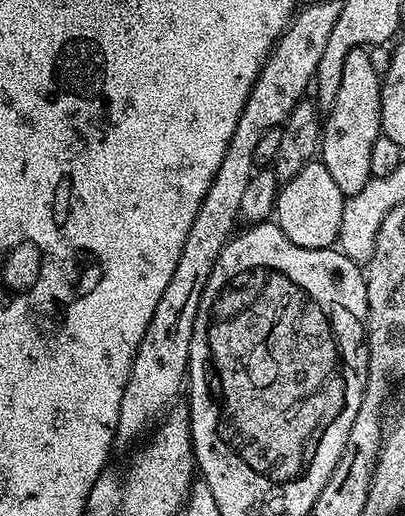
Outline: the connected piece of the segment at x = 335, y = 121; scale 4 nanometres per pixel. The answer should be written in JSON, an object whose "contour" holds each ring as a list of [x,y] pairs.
{"contour":[[[353,48],[344,58],[344,74],[340,74],[340,94],[328,110],[330,116],[322,125],[322,143],[320,159],[322,165],[332,174],[336,186],[340,186],[342,195],[354,196],[364,189],[371,180],[369,159],[372,158],[372,146],[381,133],[380,98],[382,81],[372,68],[371,59],[366,48]]]}

